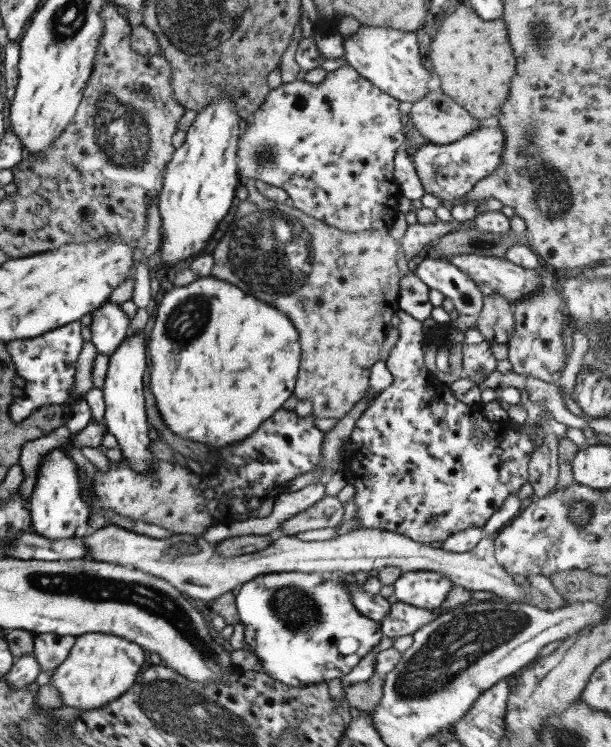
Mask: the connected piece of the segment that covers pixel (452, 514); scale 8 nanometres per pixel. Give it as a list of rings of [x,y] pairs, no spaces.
[[[400,309],[396,311],[396,314],[399,317],[399,324],[397,325],[398,338],[395,344],[393,344],[387,359],[384,361],[387,371],[391,374],[391,385],[380,390],[374,396],[374,399],[368,402],[369,406],[359,415],[359,418],[353,422],[351,434],[348,436],[349,441],[345,441],[342,446],[341,466],[343,467],[341,467],[341,472],[346,484],[350,484],[354,488],[354,495],[351,500],[355,502],[357,509],[353,518],[357,522],[361,522],[356,529],[393,531],[423,544],[442,542],[453,533],[465,530],[466,528],[481,529],[485,521],[501,506],[501,503],[510,494],[516,494],[519,487],[528,482],[528,462],[535,446],[529,432],[525,432],[523,424],[520,426],[511,424],[509,428],[505,426],[505,430],[503,430],[500,421],[488,421],[485,417],[482,417],[483,404],[481,402],[467,405],[459,402],[453,396],[453,393],[449,394],[449,390],[445,390],[445,398],[443,398],[441,395],[441,382],[437,382],[436,377],[433,378],[433,372],[427,371],[422,359],[421,341],[424,338],[424,334],[421,331],[421,321],[413,319]]]

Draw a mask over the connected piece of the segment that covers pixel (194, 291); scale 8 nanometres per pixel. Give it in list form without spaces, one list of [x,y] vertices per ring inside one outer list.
[[[207,276],[207,278],[195,278],[187,286],[179,286],[166,290],[155,310],[155,321],[147,340],[147,354],[149,354],[149,388],[153,395],[155,406],[159,411],[163,424],[174,435],[179,438],[187,438],[193,442],[209,444],[215,448],[229,446],[233,442],[238,443],[245,437],[248,437],[264,420],[267,420],[273,412],[281,408],[281,404],[291,396],[294,391],[297,374],[299,373],[300,344],[298,343],[298,334],[289,321],[289,318],[279,310],[247,296],[239,288],[231,286],[229,282],[223,282]]]

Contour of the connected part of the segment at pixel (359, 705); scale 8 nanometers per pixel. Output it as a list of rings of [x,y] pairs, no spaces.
[[[373,673],[369,679],[363,682],[354,683],[344,689],[344,698],[349,706],[353,706],[359,713],[372,714],[372,708],[379,702],[382,695],[383,676],[378,673]]]

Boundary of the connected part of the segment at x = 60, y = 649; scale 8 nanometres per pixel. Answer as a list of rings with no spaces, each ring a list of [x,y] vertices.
[[[38,633],[33,640],[32,655],[39,663],[40,672],[53,670],[69,654],[75,637],[57,636],[53,633]]]

